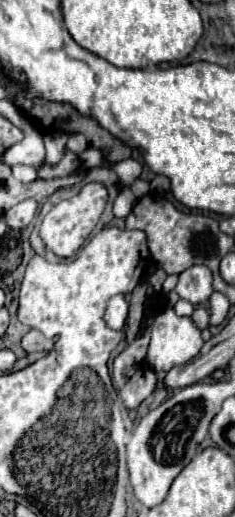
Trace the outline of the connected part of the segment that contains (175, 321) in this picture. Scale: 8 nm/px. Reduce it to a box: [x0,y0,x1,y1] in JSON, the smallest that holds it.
[147,307,203,371]

